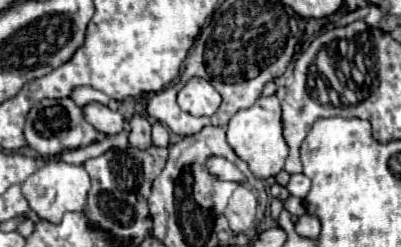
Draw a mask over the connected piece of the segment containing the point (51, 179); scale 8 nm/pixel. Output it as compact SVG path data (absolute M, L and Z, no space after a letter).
M50 162L38 168L32 176L22 182L22 194L26 196L30 208L48 222L60 222L66 212L82 212L86 208L86 196L90 190L90 178L84 166L74 166L66 162Z

